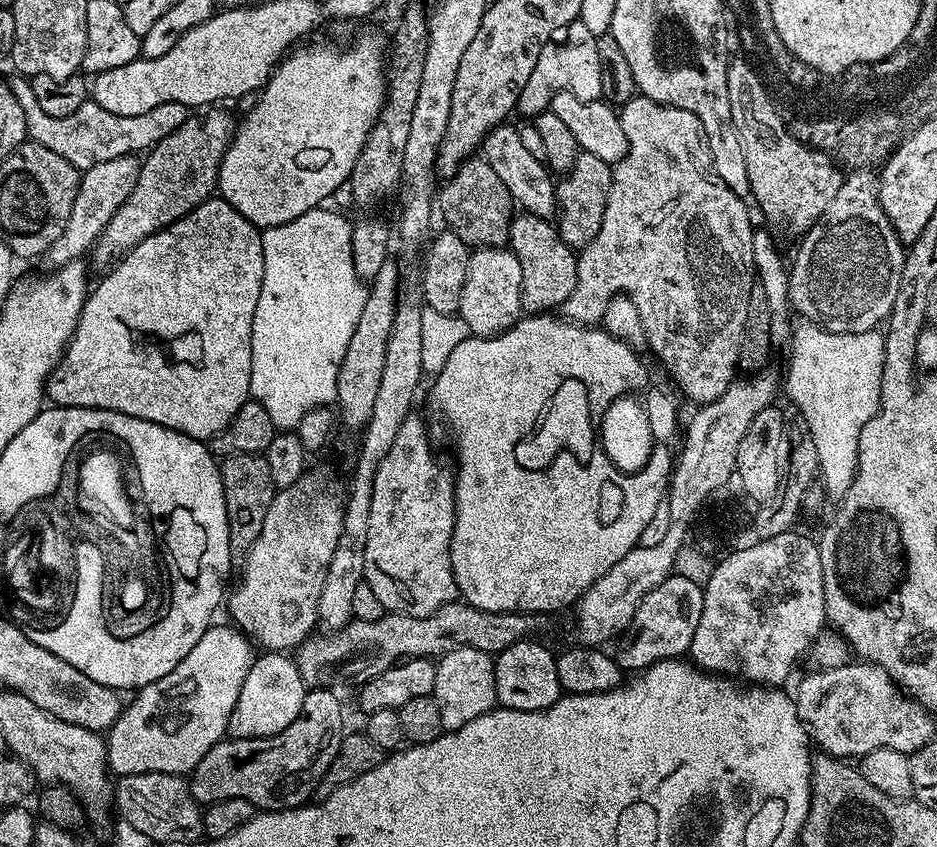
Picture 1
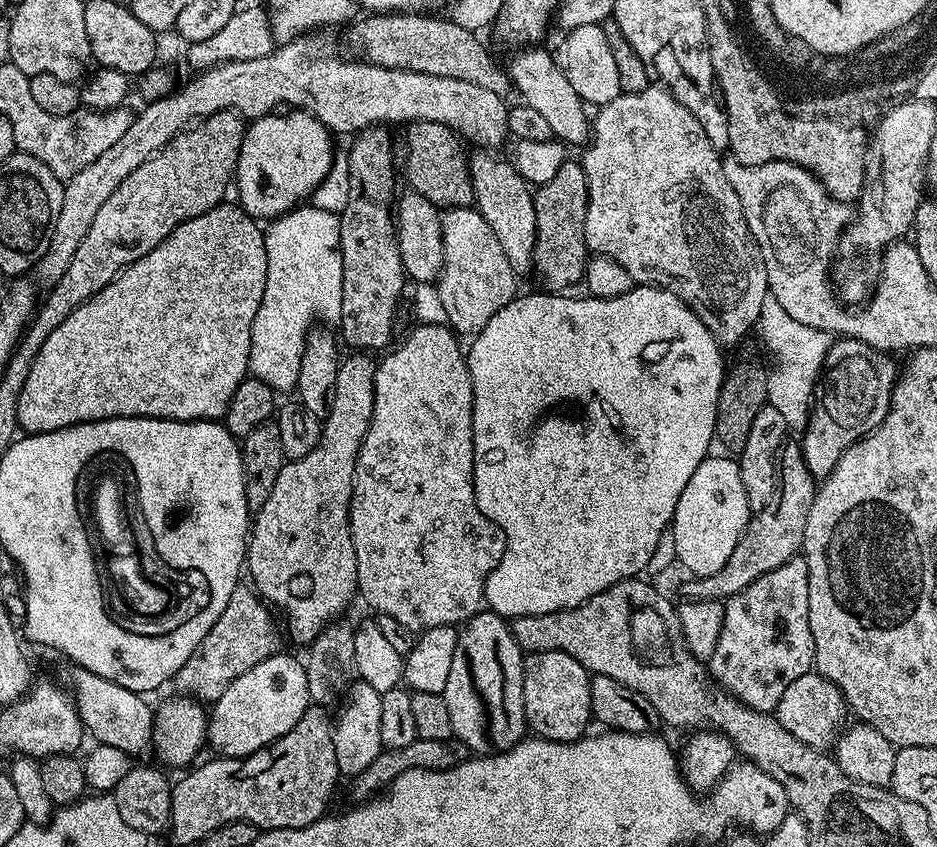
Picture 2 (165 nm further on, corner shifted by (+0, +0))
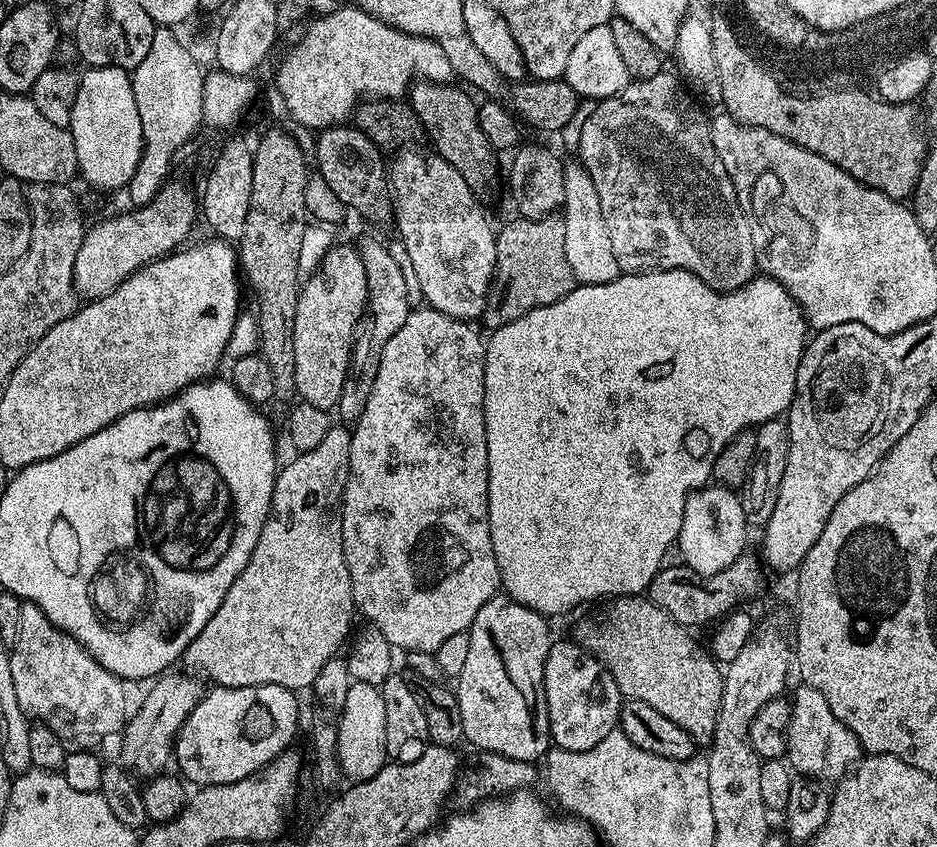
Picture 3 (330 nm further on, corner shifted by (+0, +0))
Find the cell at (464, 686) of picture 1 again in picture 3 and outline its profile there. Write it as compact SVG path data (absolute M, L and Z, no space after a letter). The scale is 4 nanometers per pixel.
M498 594L494 598L490 598L490 602L486 602L486 606L482 606L482 610L478 610L472 627L467 631L470 638L470 647L466 657L466 666L462 669L462 674L456 677L454 691L456 693L456 701L458 702L459 714L462 717L464 740L467 743L474 744L479 751L497 752L506 758L536 762L550 750L552 743L549 734L549 716L546 710L546 698L544 697L544 667L546 666L546 654L550 650L550 646L554 643L554 636L548 633L548 624L549 621L541 616L540 613L522 606L517 600L511 600L507 594Z

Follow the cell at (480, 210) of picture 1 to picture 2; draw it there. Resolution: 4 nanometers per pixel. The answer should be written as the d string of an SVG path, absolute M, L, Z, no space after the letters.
M413 120L407 128L404 140L408 149L404 156L402 152L402 172L408 175L407 187L441 210L469 207L473 203L472 179L468 176L468 156L461 137L442 122Z

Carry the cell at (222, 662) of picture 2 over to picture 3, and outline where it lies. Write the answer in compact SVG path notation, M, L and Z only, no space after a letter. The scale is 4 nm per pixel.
M164 674L151 685L152 689L144 696L136 717L129 719L122 729L119 763L129 773L137 777L151 778L163 773L174 752L174 741L184 720L194 710L194 706L204 697L206 688L195 675L172 676Z

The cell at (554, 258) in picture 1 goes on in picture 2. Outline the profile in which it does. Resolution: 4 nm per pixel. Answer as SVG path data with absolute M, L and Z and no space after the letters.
M476 150L468 156L468 176L472 179L472 198L476 211L486 218L486 226L494 230L494 238L506 254L517 277L524 278L533 271L532 255L536 241L536 215L534 214L534 192L524 181L522 174L512 164L492 150Z

